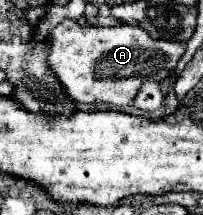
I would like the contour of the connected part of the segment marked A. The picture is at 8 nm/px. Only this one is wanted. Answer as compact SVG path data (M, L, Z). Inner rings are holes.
M63 20L49 36L47 66L63 84L69 100L75 102L105 102L111 106L127 106L133 102L141 84L147 80L161 82L175 68L185 52L185 42L153 40L143 28L135 26L81 26L75 20Z

